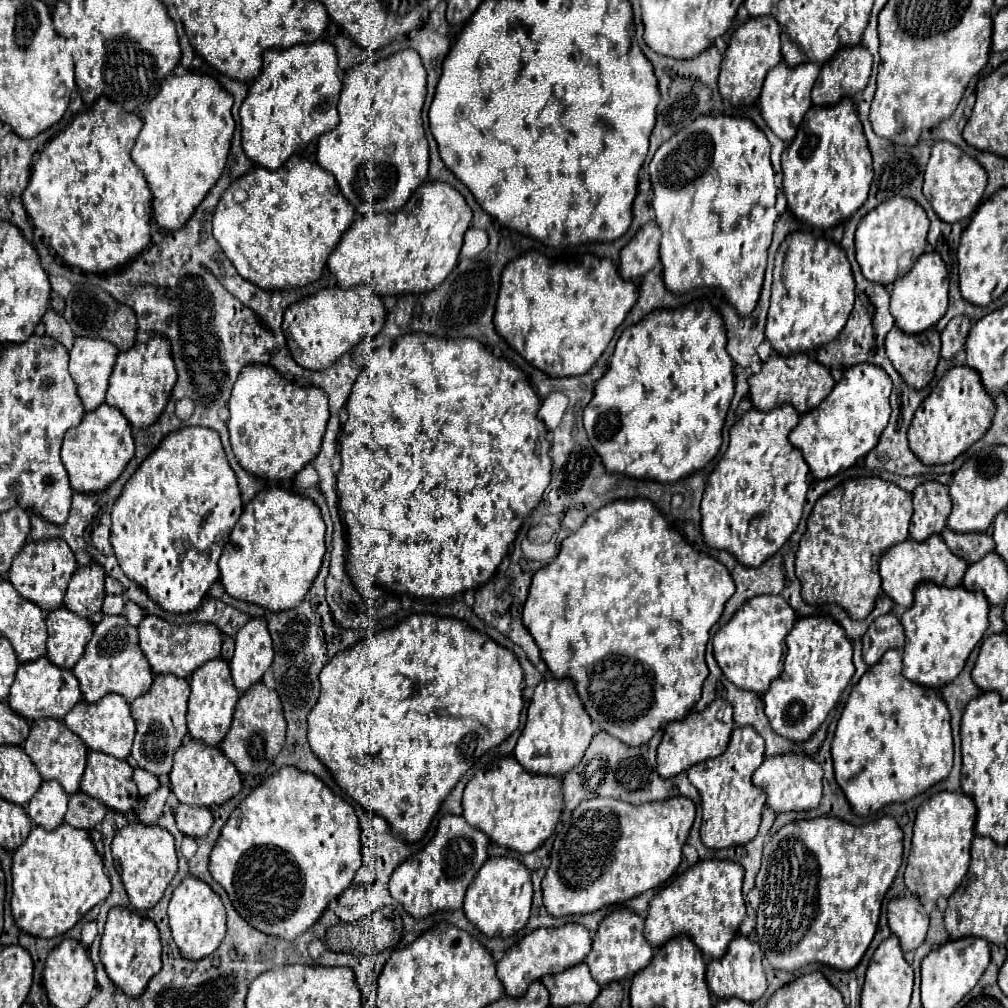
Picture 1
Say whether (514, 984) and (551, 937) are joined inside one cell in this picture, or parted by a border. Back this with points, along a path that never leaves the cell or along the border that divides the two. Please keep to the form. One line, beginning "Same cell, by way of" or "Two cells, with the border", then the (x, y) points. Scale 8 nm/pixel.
Same cell, by way of (519, 970), (525, 948)

